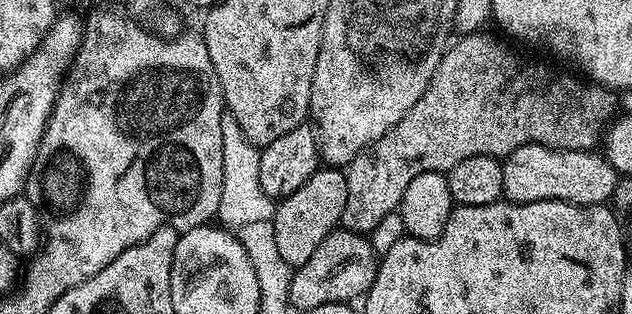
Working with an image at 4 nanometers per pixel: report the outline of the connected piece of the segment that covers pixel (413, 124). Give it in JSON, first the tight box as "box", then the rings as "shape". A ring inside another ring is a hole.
{"box":[341,31,615,235],"shape":[[[478,31],[458,36],[456,38],[458,41],[455,42],[456,40],[454,40],[446,48],[439,67],[435,67],[435,71],[431,75],[431,83],[427,83],[427,91],[423,91],[419,103],[415,103],[415,107],[411,107],[411,111],[407,111],[407,115],[403,115],[403,119],[399,119],[399,123],[395,123],[395,127],[391,127],[391,131],[387,131],[387,135],[375,139],[366,149],[359,151],[359,155],[355,155],[353,161],[349,162],[344,170],[347,179],[347,207],[343,207],[343,215],[341,216],[341,225],[344,228],[351,230],[353,233],[367,235],[384,216],[400,210],[403,191],[407,191],[407,183],[411,183],[411,179],[415,179],[415,175],[423,175],[424,173],[448,174],[449,169],[455,167],[455,163],[463,163],[463,159],[471,159],[471,155],[487,155],[488,157],[504,159],[508,157],[511,151],[515,151],[524,145],[546,145],[552,149],[570,149],[571,151],[588,149],[593,151],[602,144],[603,138],[615,117],[615,112],[613,113],[614,94],[605,86],[588,79],[582,79],[580,76],[577,76],[577,78],[572,77],[569,73],[556,73],[555,70],[548,69],[545,65],[536,65],[533,61],[524,61],[519,54],[512,53],[500,41],[500,39],[502,40],[500,36],[497,37],[492,37],[489,31]]]}

